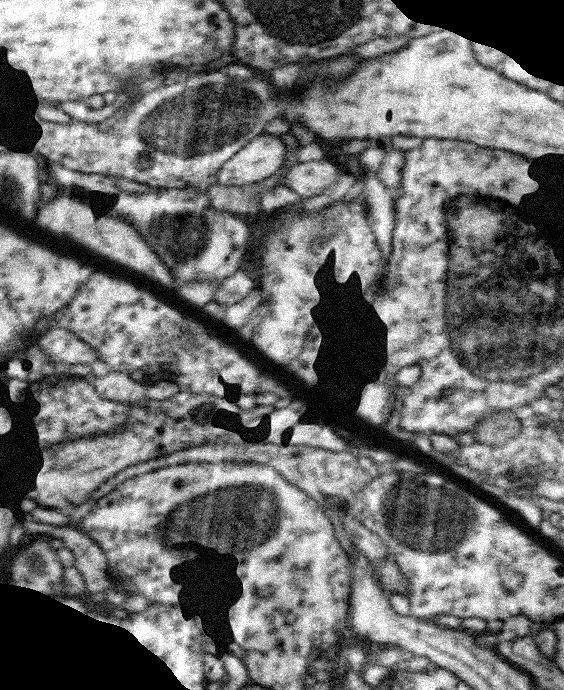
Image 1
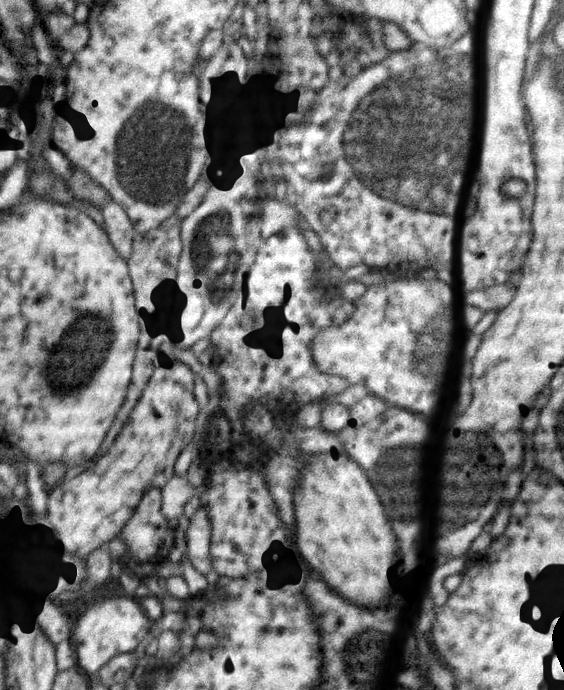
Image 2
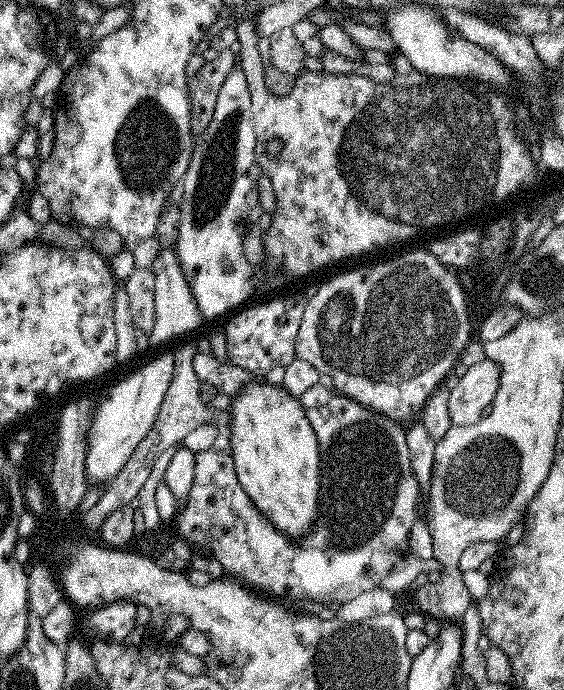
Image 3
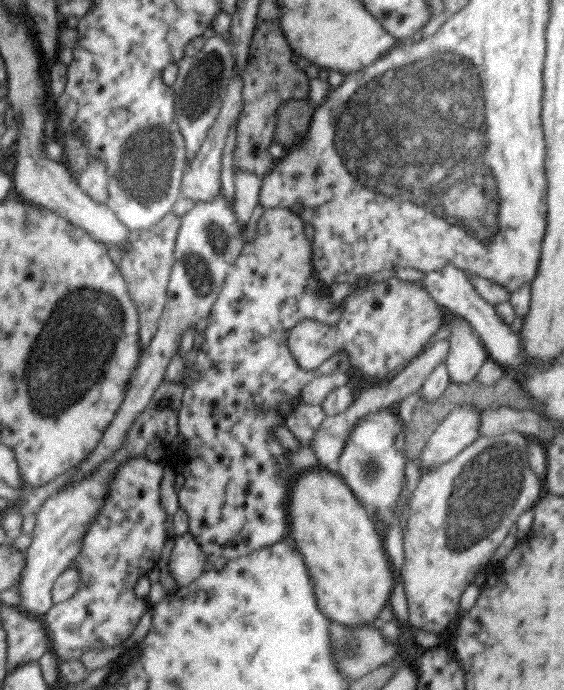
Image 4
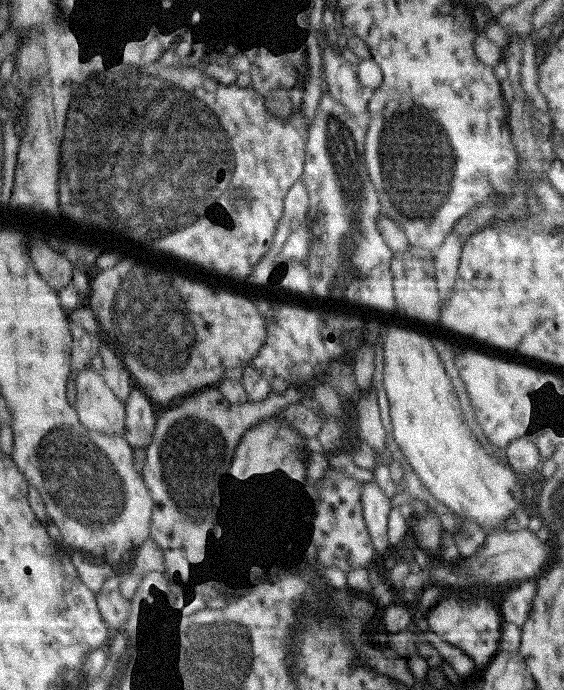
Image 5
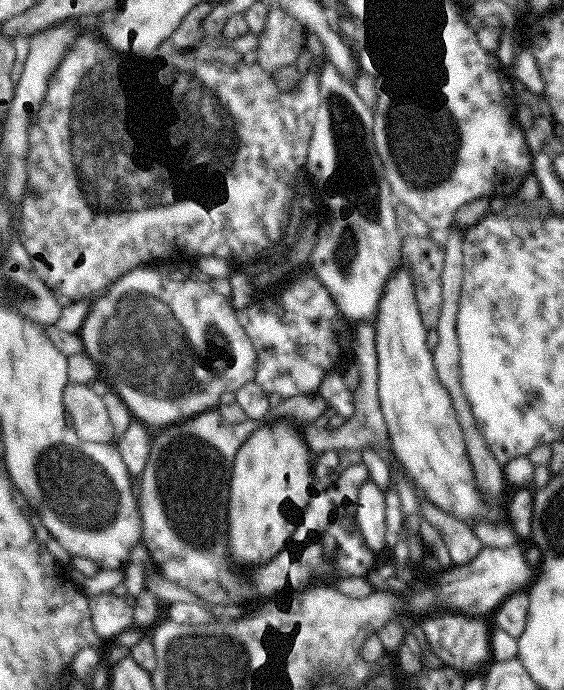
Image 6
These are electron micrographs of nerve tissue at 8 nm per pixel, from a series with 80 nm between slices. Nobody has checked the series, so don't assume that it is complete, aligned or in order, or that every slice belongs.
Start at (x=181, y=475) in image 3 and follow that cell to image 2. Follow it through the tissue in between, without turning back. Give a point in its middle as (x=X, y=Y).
(x=199, y=537)

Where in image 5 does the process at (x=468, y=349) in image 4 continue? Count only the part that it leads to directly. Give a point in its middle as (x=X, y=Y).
(x=113, y=371)

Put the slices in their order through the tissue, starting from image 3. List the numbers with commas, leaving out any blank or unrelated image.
3, 6, 5, 2, 1, 4

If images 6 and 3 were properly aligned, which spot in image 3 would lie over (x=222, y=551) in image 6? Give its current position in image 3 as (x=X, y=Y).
(x=335, y=539)

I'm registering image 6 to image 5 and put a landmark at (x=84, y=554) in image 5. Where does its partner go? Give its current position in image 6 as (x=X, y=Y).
(x=82, y=563)

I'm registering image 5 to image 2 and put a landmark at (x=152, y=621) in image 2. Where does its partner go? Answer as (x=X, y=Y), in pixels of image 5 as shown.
(x=425, y=610)

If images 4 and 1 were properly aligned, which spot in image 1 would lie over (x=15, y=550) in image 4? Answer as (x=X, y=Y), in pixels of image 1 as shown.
(x=8, y=519)

